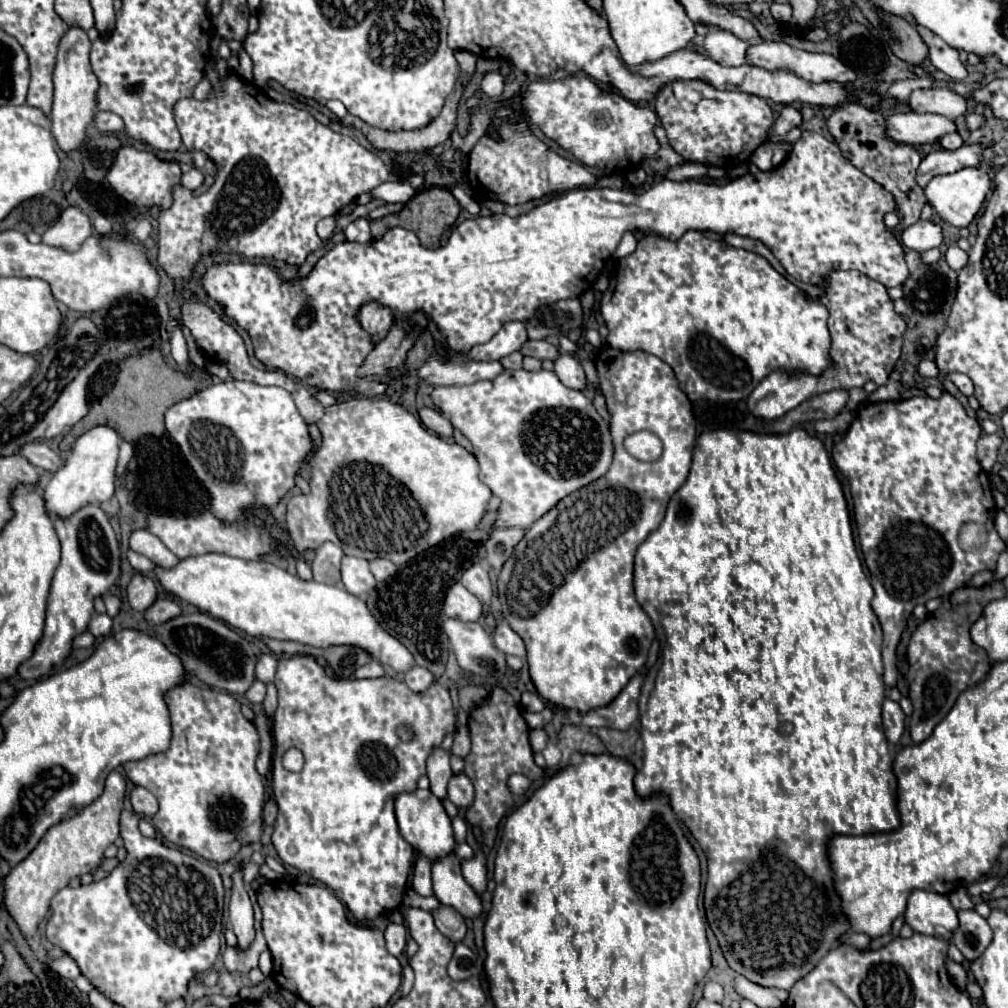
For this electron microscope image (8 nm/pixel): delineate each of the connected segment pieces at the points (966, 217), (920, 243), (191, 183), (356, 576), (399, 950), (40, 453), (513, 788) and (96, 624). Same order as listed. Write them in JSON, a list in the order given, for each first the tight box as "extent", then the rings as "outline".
[{"extent":[925,167,991,227],"outline":[[[963,167],[955,173],[933,177],[925,187],[925,195],[927,195],[927,201],[935,207],[935,211],[945,221],[949,221],[953,227],[967,227],[973,221],[973,217],[977,215],[977,211],[981,209],[989,189],[991,189],[991,181],[989,181],[989,175],[985,169]]]},{"extent":[901,219,943,253],"outline":[[[919,219],[917,223],[913,223],[911,227],[907,227],[901,233],[903,247],[919,251],[919,253],[925,253],[925,251],[929,251],[933,247],[939,247],[941,241],[943,241],[943,229],[933,219],[927,219],[927,221]]]},{"extent":[181,167,204,191],"outline":[[[193,167],[182,175],[181,183],[184,187],[194,191],[203,184],[204,178],[202,172]]]},{"extent":[341,557,375,595],"outline":[[[343,557],[341,565],[343,585],[351,595],[363,595],[375,587],[375,577],[369,571],[369,561],[361,557]]]},{"extent":[385,923,407,957],"outline":[[[389,923],[385,929],[385,941],[387,941],[387,951],[395,957],[401,957],[405,953],[407,945],[407,927],[406,924]]]},{"extent":[19,443,61,471],"outline":[[[25,443],[25,447],[21,447],[19,453],[41,471],[57,471],[61,467],[61,457],[53,453],[45,443]]]},{"extent":[507,775,531,795],"outline":[[[511,775],[511,777],[509,777],[509,781],[507,781],[509,791],[511,791],[511,793],[515,793],[515,795],[523,795],[523,793],[527,791],[529,783],[531,783],[531,781],[529,781],[525,775]]]},{"extent":[89,615,111,639],"outline":[[[93,615],[89,621],[89,633],[93,633],[97,639],[105,637],[111,631],[111,617],[109,615]]]}]

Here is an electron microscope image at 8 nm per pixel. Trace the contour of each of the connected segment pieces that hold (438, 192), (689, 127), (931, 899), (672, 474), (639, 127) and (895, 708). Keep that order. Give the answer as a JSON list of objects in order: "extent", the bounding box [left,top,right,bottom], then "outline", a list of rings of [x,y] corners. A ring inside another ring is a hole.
[{"extent":[371,187,459,249],"outline":[[[429,187],[429,189],[425,189],[425,191],[419,191],[399,213],[395,213],[395,215],[387,215],[387,217],[383,217],[383,219],[379,219],[379,221],[371,221],[371,229],[375,231],[375,239],[379,239],[389,227],[405,227],[405,229],[409,229],[409,231],[413,231],[417,237],[419,237],[419,241],[421,241],[421,245],[423,247],[427,247],[427,249],[437,249],[439,247],[439,239],[441,239],[441,233],[447,229],[447,227],[451,227],[453,223],[455,223],[455,219],[459,217],[459,203],[457,203],[457,199],[451,195],[451,191],[447,191],[447,189],[443,189],[443,187]]]},{"extent":[655,81,775,169],"outline":[[[675,81],[665,85],[655,97],[655,111],[669,135],[671,147],[683,159],[723,169],[745,163],[767,141],[775,123],[765,99],[739,91],[719,91],[701,81]]]},{"extent":[905,889,957,939],"outline":[[[917,889],[909,895],[905,909],[905,923],[923,935],[935,935],[937,927],[945,927],[945,939],[951,939],[957,927],[957,911],[951,907],[945,895],[935,891]]]},{"extent":[497,347,697,711],"outline":[[[611,347],[601,349],[601,355],[603,363],[599,365],[603,365],[605,371],[597,373],[611,413],[609,427],[615,443],[613,463],[601,479],[567,495],[549,511],[549,519],[553,515],[557,523],[547,523],[547,513],[535,521],[521,537],[521,543],[517,543],[513,555],[505,561],[497,579],[499,597],[505,605],[503,615],[525,641],[527,663],[537,693],[559,707],[577,711],[589,711],[611,703],[647,661],[647,651],[655,633],[651,637],[651,619],[633,593],[633,555],[645,537],[659,527],[671,495],[687,479],[691,451],[697,439],[691,401],[679,389],[673,369],[663,359],[645,351],[629,353]],[[635,431],[651,431],[663,441],[663,455],[657,461],[645,463],[623,451],[623,439]]]},{"extent":[523,75,659,169],"outline":[[[585,75],[563,79],[537,79],[523,95],[525,115],[545,137],[553,139],[579,163],[595,169],[613,169],[621,161],[639,165],[645,155],[657,155],[659,141],[653,133],[657,115],[649,107],[639,107],[619,93],[603,93]]]},{"extent":[883,699,905,745],"outline":[[[885,699],[885,703],[883,703],[883,731],[885,731],[885,737],[891,745],[895,745],[899,741],[899,737],[905,729],[903,719],[905,719],[905,715],[903,715],[899,703]]]}]

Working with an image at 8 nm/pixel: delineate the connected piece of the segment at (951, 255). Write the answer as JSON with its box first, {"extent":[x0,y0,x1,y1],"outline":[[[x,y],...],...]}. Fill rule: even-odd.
{"extent":[945,245,967,271],"outline":[[[951,245],[945,253],[945,259],[949,263],[949,267],[953,267],[955,271],[961,271],[967,265],[967,253],[961,251],[957,245]]]}

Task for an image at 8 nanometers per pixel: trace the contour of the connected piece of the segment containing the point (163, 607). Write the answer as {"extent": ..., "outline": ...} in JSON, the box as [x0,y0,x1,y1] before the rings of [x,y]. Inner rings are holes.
{"extent":[143,599,181,625],"outline":[[[157,599],[157,601],[143,613],[143,617],[145,617],[145,621],[159,625],[159,623],[165,623],[165,621],[177,617],[179,613],[181,613],[181,609],[179,609],[179,605],[177,605],[175,601],[171,601],[171,599]]]}

